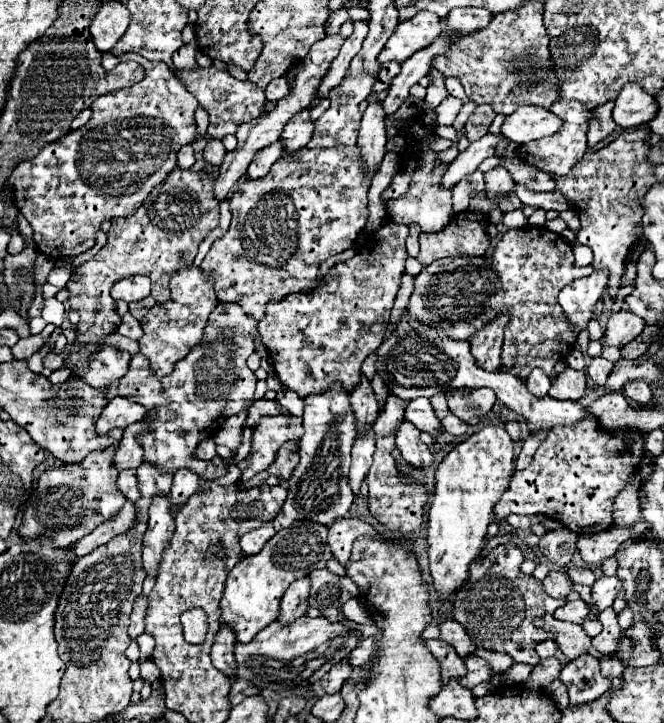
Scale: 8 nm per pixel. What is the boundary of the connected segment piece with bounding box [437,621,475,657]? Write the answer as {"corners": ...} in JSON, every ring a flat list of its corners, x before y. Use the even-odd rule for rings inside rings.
{"corners":[[443,621,437,627,439,627,439,637,445,643,453,645,455,651,461,657,467,657,467,655,471,655,475,651,475,645,469,641,469,637,467,637,465,629,461,627,461,623,457,623,457,621]]}

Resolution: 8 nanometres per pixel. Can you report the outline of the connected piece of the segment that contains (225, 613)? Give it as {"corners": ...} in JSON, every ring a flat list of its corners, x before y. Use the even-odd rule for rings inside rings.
{"corners":[[307,519,297,521,295,525,275,533,269,543,257,555,245,555,229,571,225,593,221,599,221,623,227,623,235,629,237,641,249,643,263,627,279,615,279,601,285,589,299,577,307,577,313,569,323,569,333,557,327,543,329,527,313,523],[287,567,287,569,283,569]]}

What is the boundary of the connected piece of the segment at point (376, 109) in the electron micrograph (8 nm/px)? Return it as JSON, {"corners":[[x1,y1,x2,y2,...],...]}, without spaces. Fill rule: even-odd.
{"corners":[[371,101,363,113,361,129,359,129,359,147,361,157,365,159,365,169,369,177,377,171,387,143,387,129,385,129,385,111,381,101]]}

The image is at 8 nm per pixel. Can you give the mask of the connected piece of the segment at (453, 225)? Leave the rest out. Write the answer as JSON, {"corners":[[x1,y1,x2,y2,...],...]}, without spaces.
{"corners":[[463,211,453,215,449,225,439,233,421,233,421,251,417,259,423,267,441,257,451,255,485,255,489,237,485,233,487,217,481,213]]}

